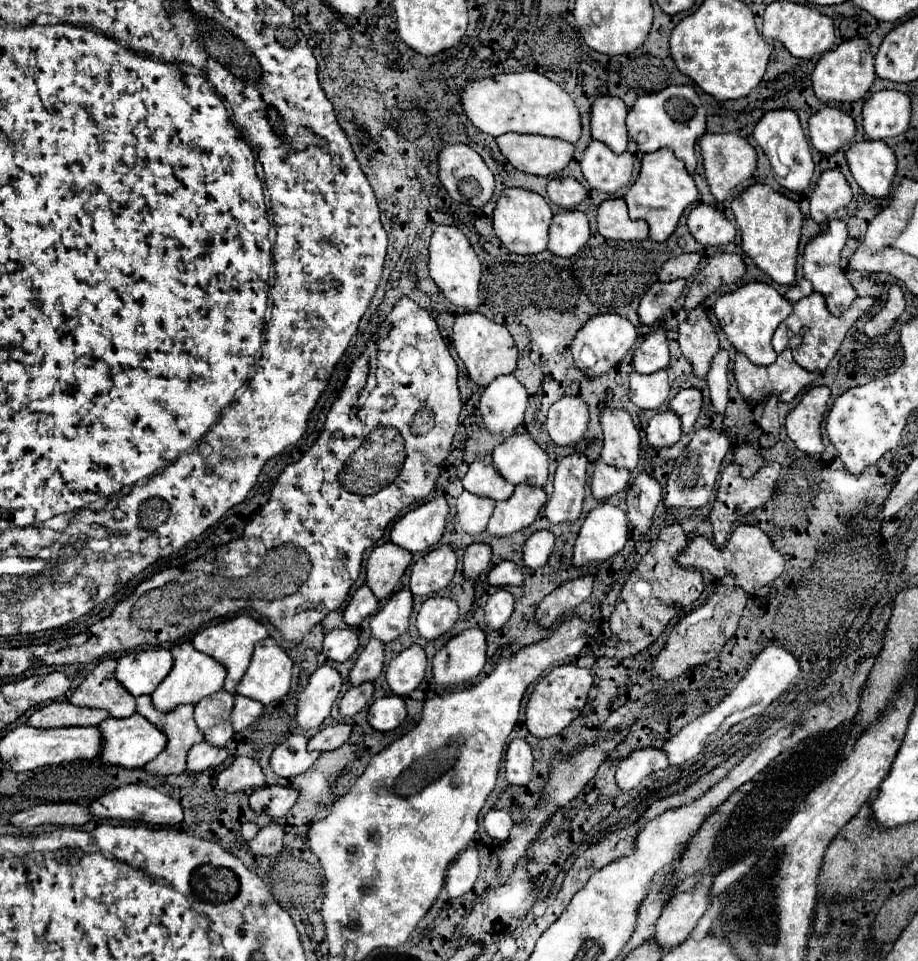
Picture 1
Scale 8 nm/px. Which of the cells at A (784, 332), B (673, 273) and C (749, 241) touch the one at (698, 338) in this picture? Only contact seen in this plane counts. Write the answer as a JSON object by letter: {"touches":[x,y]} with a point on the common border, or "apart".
{"A":"apart","B":"apart","C":"apart"}

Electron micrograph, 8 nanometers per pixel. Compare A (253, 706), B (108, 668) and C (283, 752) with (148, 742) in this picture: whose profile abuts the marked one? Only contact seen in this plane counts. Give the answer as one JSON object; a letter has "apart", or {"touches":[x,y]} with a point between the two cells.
{"A":"apart","B":{"touches":[124,716]},"C":"apart"}

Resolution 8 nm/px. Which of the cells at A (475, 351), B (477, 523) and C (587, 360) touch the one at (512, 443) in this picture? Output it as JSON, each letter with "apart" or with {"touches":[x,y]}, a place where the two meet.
{"A":"apart","B":"apart","C":"apart"}

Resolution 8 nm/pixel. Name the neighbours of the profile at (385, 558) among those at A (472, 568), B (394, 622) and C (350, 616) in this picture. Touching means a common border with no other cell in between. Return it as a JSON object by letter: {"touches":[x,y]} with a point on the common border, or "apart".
{"A":"apart","B":{"touches":[391,594]},"C":{"touches":[372,592]}}

